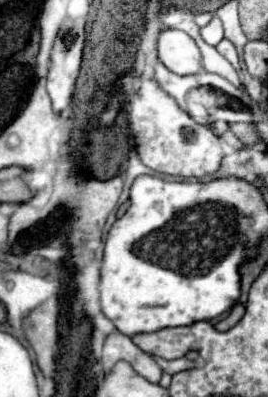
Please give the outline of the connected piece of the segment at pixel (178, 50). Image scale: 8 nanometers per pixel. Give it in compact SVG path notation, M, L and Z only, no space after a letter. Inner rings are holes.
M181 30L159 32L159 60L175 74L197 74L201 70L199 48L193 38Z

